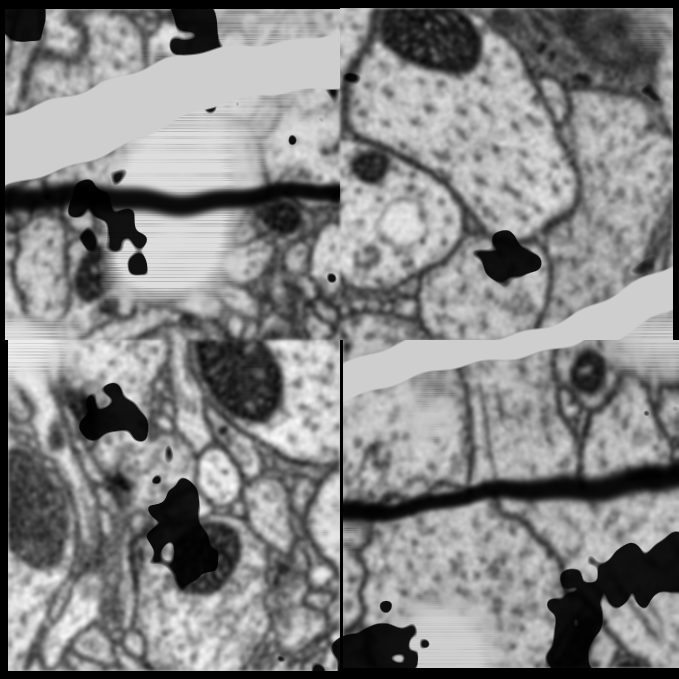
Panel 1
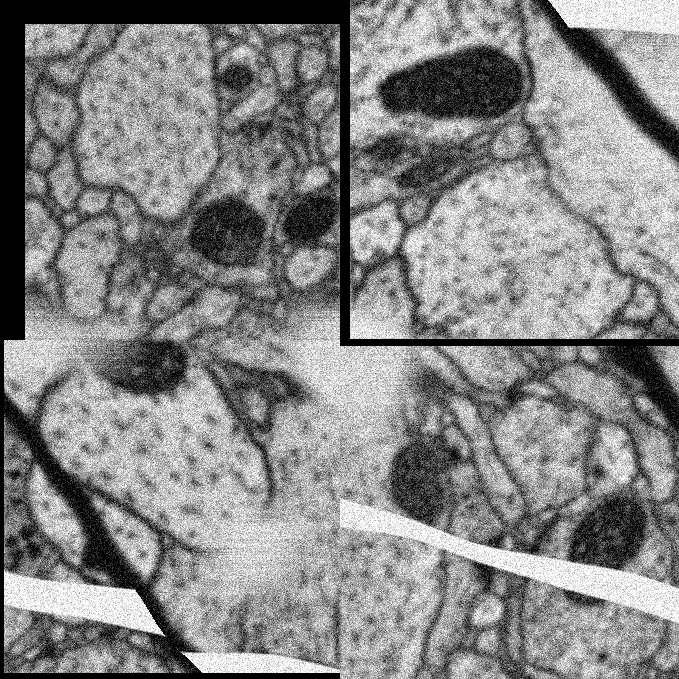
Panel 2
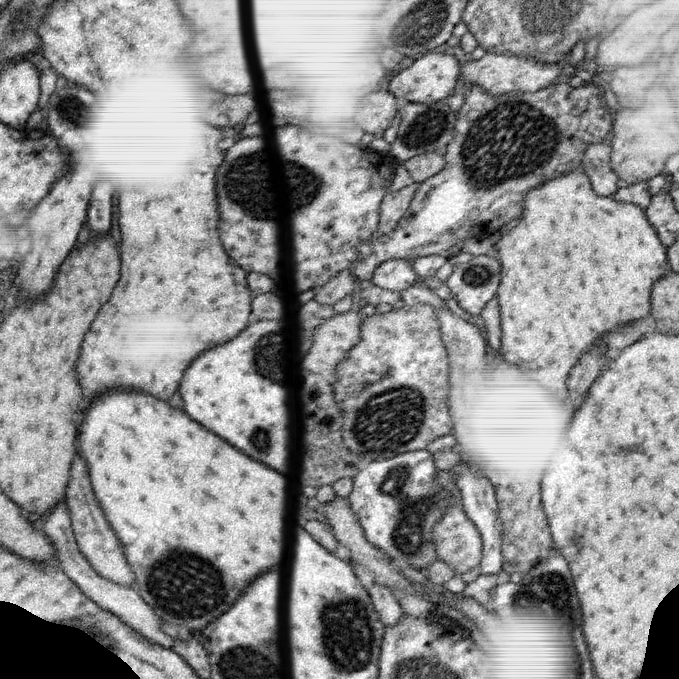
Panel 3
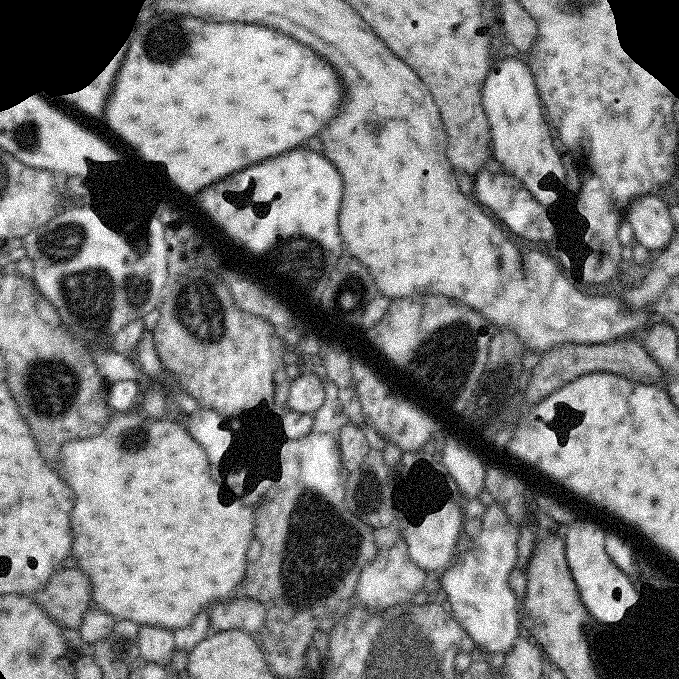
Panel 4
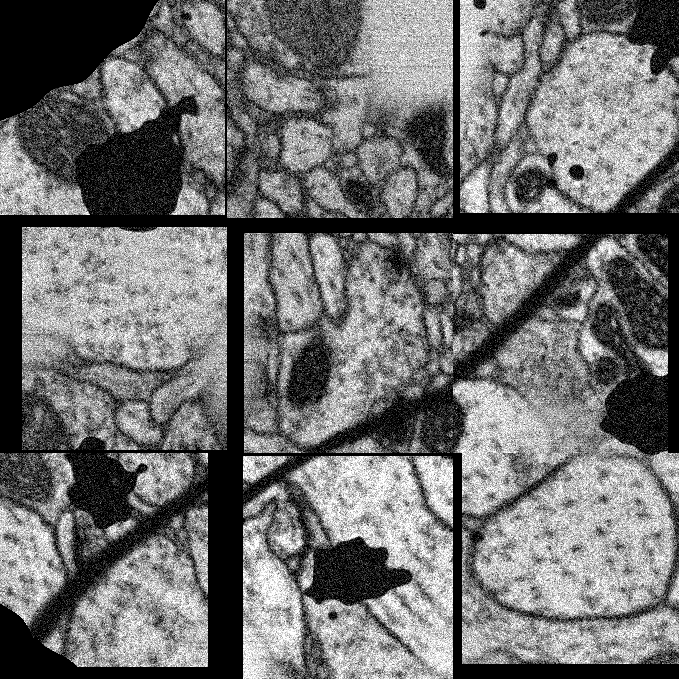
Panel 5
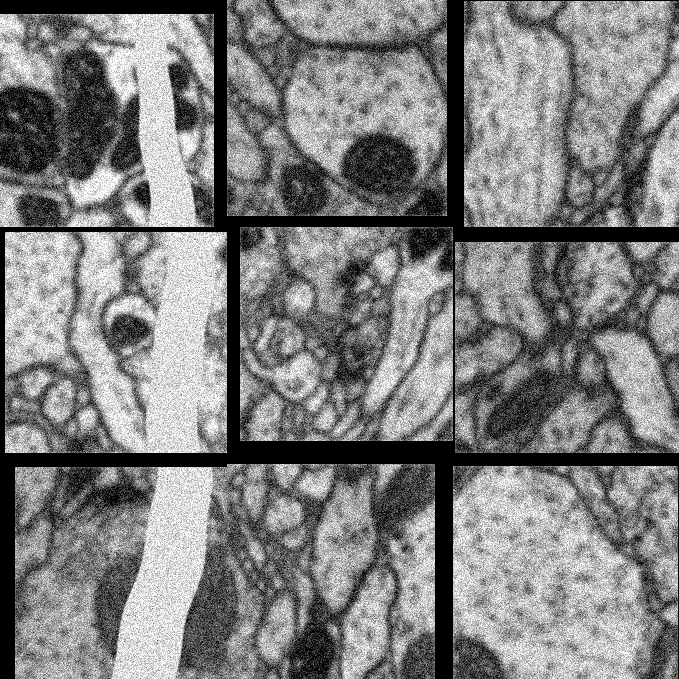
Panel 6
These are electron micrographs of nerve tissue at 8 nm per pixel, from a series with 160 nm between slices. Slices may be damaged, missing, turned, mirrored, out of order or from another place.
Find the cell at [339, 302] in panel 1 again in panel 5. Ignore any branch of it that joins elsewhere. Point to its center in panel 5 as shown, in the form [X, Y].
[330, 276]

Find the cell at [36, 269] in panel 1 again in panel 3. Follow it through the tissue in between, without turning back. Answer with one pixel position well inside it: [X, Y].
[641, 141]

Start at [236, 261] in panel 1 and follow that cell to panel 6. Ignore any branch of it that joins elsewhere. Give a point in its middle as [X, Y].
[287, 511]

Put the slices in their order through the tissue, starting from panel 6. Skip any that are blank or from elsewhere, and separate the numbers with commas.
6, 5, 4, 3, 2, 1

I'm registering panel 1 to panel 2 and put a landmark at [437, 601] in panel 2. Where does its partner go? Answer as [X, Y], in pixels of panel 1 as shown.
[47, 599]

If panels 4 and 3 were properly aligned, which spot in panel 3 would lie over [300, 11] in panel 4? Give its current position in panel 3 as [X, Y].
[94, 523]

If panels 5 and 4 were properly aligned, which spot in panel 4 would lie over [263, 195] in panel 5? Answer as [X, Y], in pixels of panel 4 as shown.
[489, 479]

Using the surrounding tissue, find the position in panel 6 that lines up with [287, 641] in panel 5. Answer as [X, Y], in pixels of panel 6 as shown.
[675, 163]

